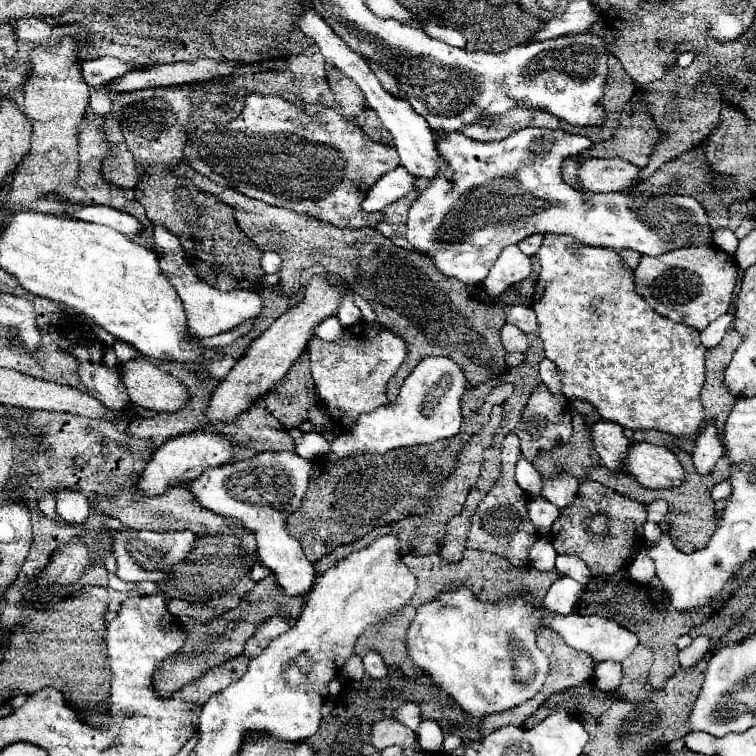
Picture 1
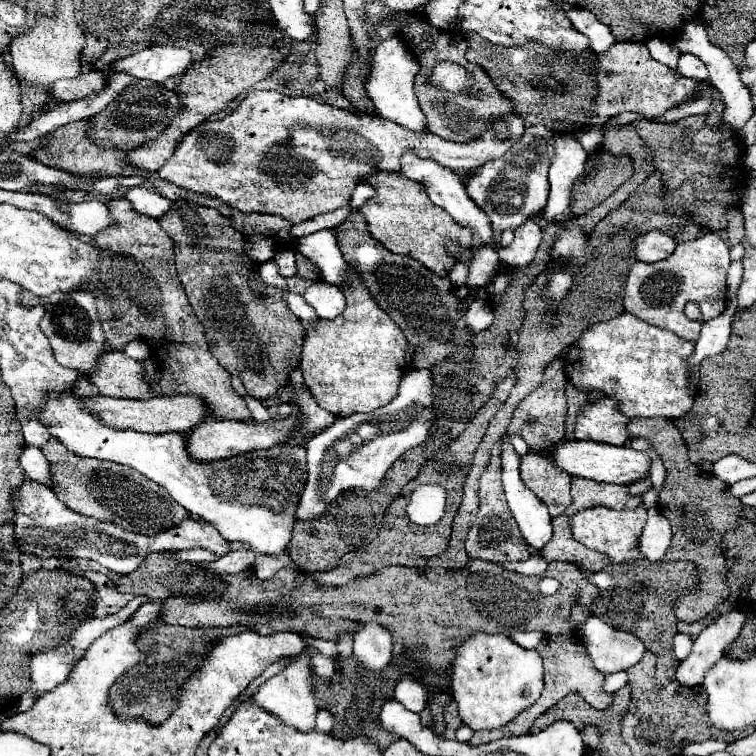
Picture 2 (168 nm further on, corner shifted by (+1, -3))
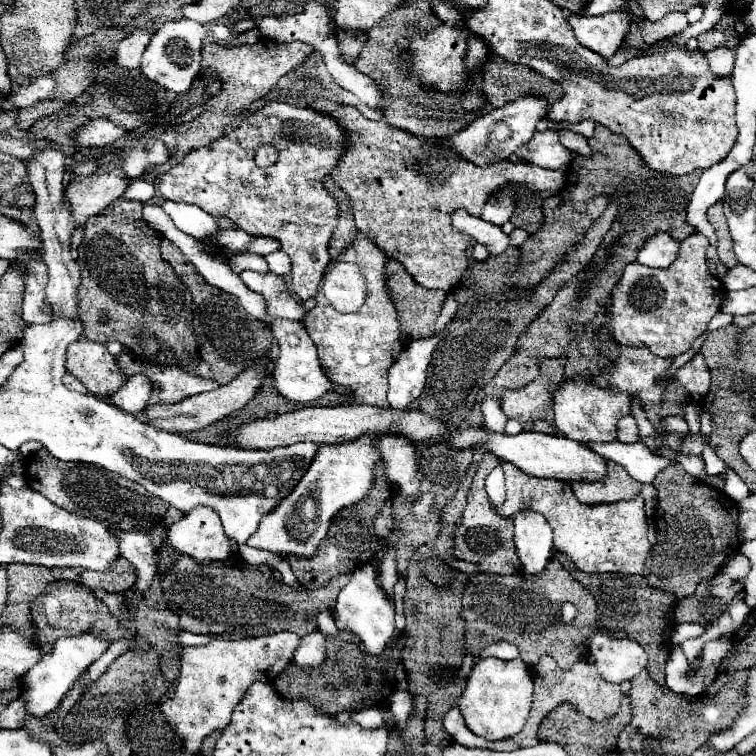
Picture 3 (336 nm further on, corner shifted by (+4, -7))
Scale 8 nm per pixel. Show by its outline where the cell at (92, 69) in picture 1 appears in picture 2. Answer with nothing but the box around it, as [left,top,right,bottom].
[114,45,190,83]

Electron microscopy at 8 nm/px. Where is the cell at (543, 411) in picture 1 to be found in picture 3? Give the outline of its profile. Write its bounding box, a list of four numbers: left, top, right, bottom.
[501,359,563,435]

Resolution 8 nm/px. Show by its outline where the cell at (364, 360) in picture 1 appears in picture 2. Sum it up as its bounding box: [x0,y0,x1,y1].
[300,265,406,417]

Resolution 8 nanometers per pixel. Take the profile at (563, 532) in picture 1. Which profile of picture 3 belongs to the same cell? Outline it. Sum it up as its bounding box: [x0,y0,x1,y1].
[571,461,641,505]

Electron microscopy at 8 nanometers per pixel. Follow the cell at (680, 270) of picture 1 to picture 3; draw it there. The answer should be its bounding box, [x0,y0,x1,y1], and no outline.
[613,233,723,357]

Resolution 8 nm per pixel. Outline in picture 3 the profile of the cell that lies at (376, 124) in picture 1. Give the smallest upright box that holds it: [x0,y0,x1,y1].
[337,31,367,65]

